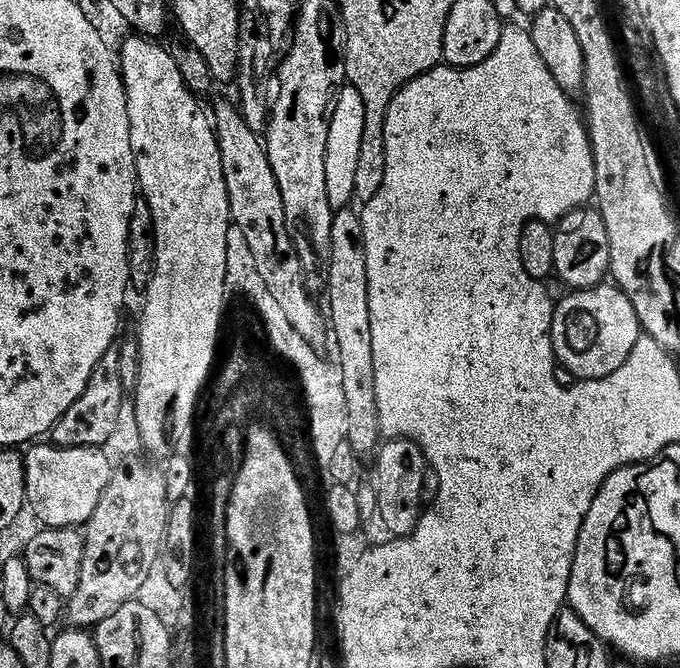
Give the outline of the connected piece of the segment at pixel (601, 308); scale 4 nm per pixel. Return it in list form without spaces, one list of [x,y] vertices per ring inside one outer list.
[[[597,286],[573,291],[564,301],[555,305],[552,314],[552,349],[556,351],[557,361],[568,372],[576,375],[575,379],[580,382],[595,382],[606,379],[618,366],[630,358],[630,350],[638,342],[642,335],[642,329],[638,322],[638,314],[634,314],[634,306],[630,298],[615,286]]]

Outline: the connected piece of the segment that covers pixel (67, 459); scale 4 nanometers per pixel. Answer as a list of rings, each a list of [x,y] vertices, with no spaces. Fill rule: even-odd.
[[[48,442],[37,443],[23,453],[24,469],[26,470],[26,494],[28,495],[26,504],[27,507],[32,508],[45,529],[76,530],[87,525],[94,510],[98,510],[98,498],[102,498],[102,490],[106,490],[112,477],[114,464],[113,461],[108,461],[106,453],[104,448],[57,448]]]

